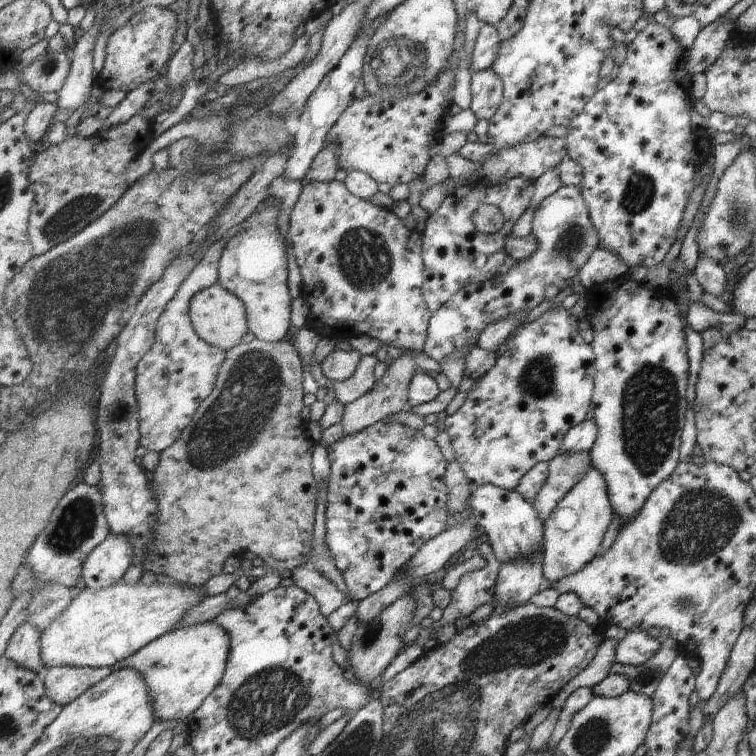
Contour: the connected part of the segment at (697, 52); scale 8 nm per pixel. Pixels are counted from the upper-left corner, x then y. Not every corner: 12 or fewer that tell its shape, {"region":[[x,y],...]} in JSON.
{"region":[[722,18],[703,27],[687,50],[689,75],[707,71],[733,32]]}

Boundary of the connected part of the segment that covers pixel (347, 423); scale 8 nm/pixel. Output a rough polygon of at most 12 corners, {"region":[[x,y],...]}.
{"region":[[403,349],[369,394],[347,404],[345,436],[409,410],[417,374]]}

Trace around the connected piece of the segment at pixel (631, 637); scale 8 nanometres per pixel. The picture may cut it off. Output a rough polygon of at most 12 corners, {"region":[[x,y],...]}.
{"region":[[645,631],[626,632],[614,662],[639,666],[659,650]]}

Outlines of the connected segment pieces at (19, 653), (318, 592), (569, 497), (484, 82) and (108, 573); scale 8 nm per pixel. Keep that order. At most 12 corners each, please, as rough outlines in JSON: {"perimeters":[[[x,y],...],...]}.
{"perimeters":[[[24,622],[6,656],[30,672],[46,667],[40,634]],[[305,565],[291,583],[315,597],[325,617],[348,602],[331,580]],[[593,465],[543,522],[543,575],[595,559],[613,512]],[[492,68],[472,74],[472,110],[490,121],[504,102]],[[109,534],[85,562],[86,587],[117,585],[133,562],[131,540]]]}

